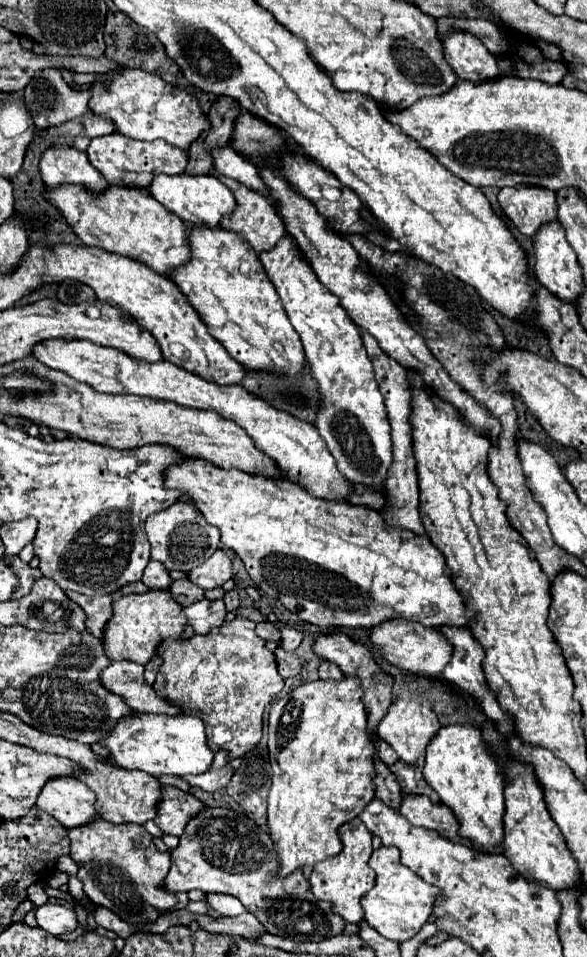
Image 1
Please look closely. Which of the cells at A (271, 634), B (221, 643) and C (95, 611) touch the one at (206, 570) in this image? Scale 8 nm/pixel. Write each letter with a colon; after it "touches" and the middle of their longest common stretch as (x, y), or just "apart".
A: apart
B: apart
C: apart

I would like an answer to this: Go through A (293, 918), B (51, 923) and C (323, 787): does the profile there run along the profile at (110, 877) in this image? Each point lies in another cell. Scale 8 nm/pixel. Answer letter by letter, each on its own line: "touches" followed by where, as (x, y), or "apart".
A: touches (166, 876)
B: apart
C: apart

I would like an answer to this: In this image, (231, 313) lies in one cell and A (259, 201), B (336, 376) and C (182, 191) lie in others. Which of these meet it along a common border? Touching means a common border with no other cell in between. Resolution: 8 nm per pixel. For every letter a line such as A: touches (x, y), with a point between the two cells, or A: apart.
A: touches (242, 236)
B: touches (284, 308)
C: touches (205, 225)

